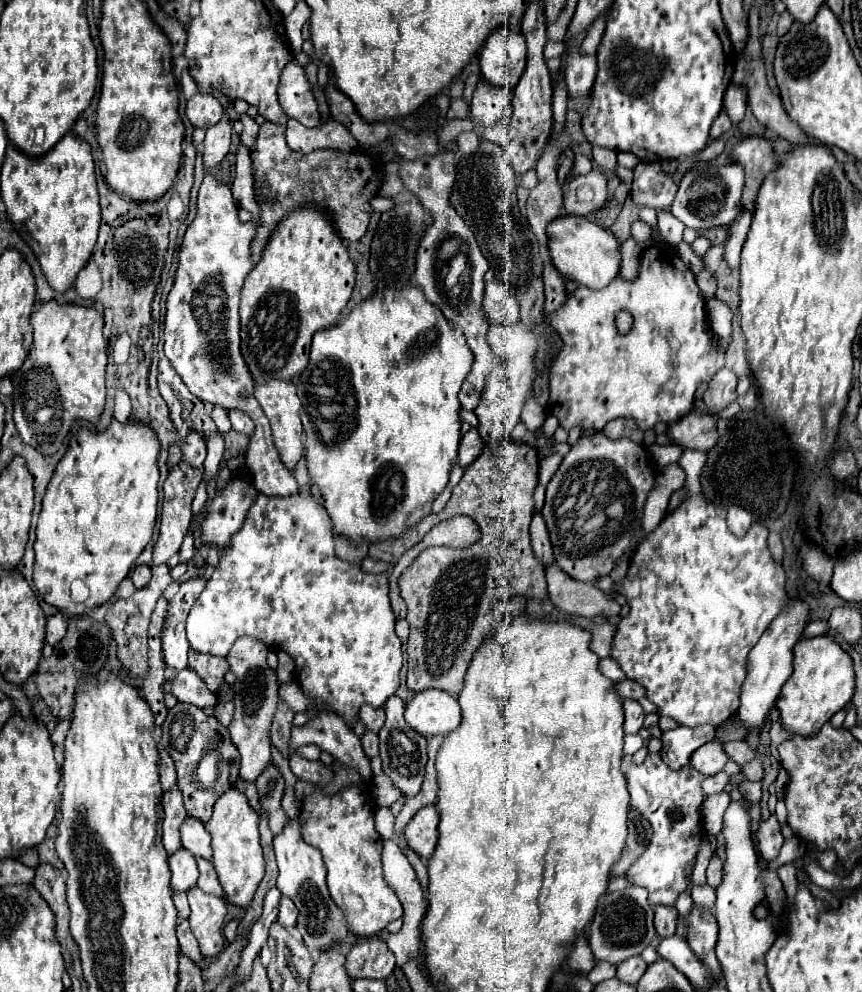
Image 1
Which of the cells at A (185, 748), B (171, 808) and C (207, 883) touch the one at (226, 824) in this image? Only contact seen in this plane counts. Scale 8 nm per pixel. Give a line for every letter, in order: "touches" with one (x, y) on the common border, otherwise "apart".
A: touches (216, 801)
B: apart
C: touches (218, 878)

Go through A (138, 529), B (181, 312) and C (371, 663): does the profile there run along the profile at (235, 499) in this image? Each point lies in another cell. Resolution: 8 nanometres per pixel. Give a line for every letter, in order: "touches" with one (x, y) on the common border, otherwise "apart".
A: apart
B: touches (252, 481)
C: touches (243, 521)

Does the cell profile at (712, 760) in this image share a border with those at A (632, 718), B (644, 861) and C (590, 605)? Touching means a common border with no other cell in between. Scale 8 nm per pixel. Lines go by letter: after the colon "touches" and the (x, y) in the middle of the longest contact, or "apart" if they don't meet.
A: apart
B: touches (697, 770)
C: apart

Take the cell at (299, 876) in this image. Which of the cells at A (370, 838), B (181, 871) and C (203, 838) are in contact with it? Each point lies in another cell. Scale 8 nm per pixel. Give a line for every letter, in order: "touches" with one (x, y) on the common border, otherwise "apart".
A: touches (325, 874)
B: apart
C: apart

